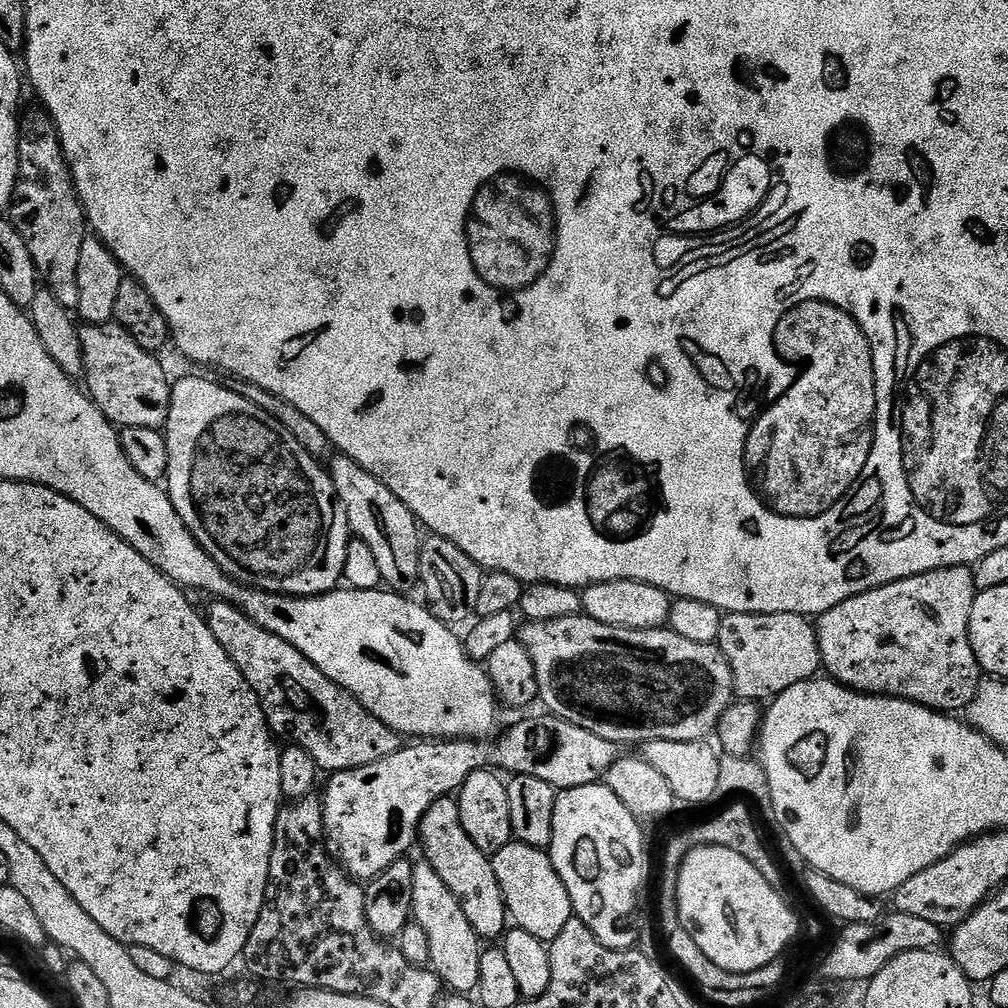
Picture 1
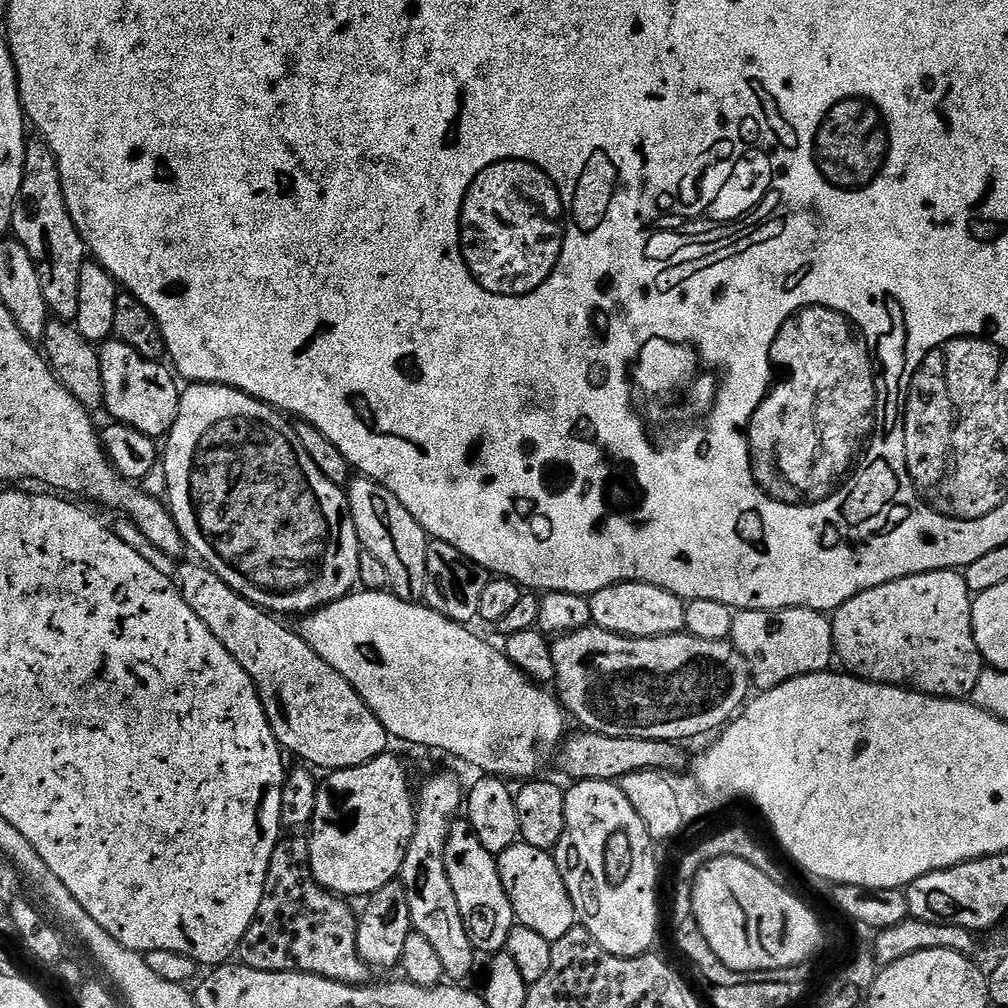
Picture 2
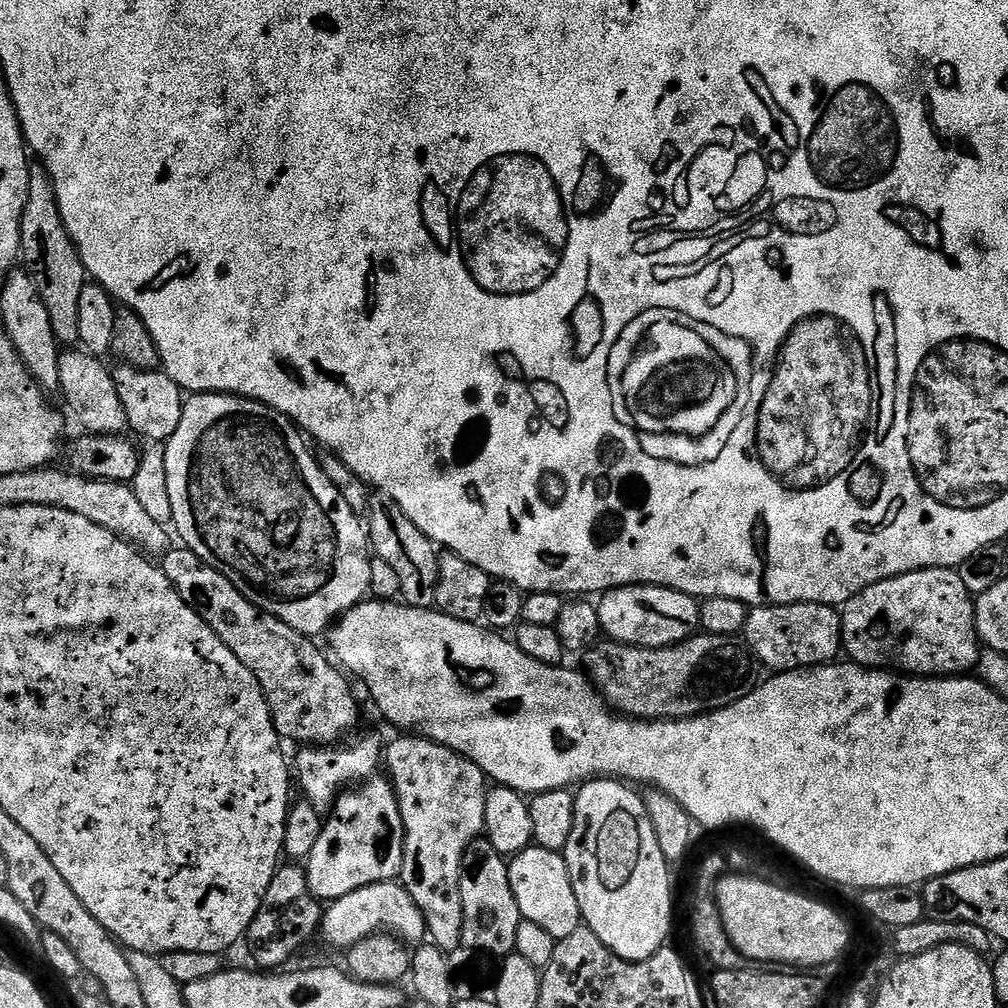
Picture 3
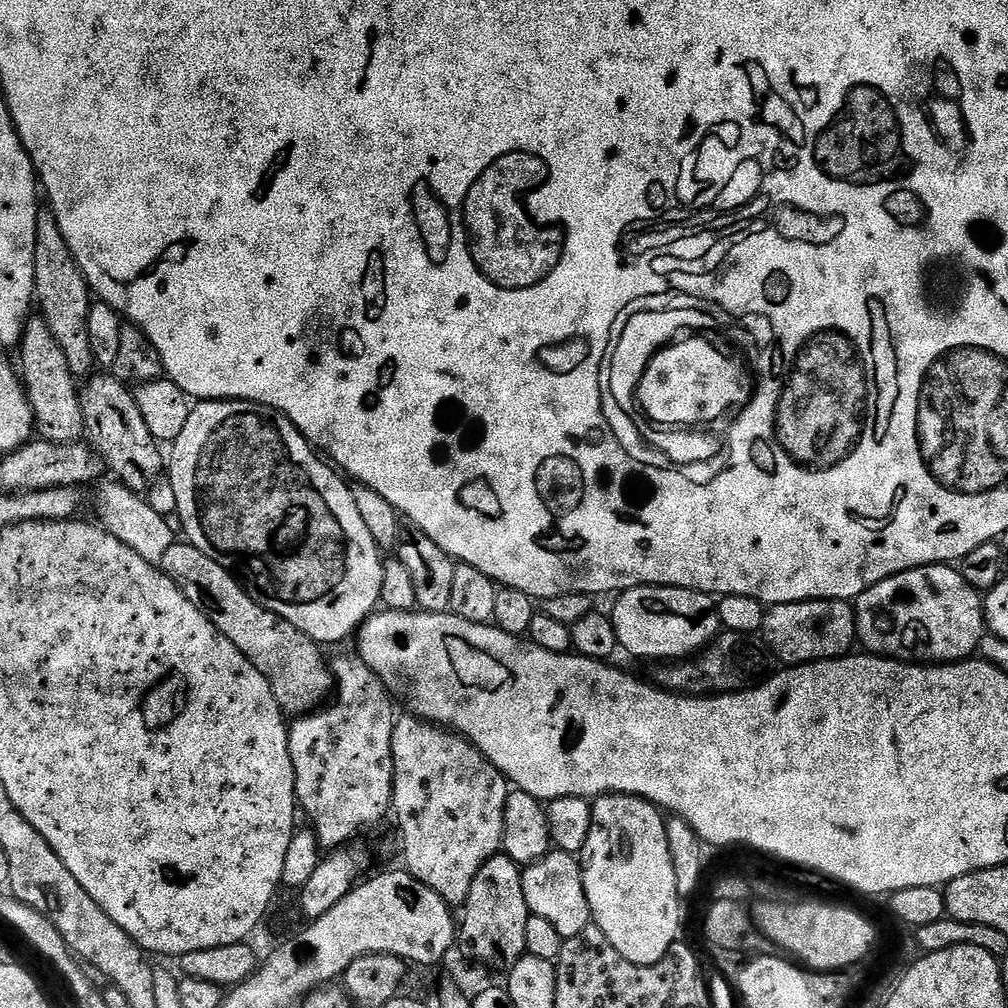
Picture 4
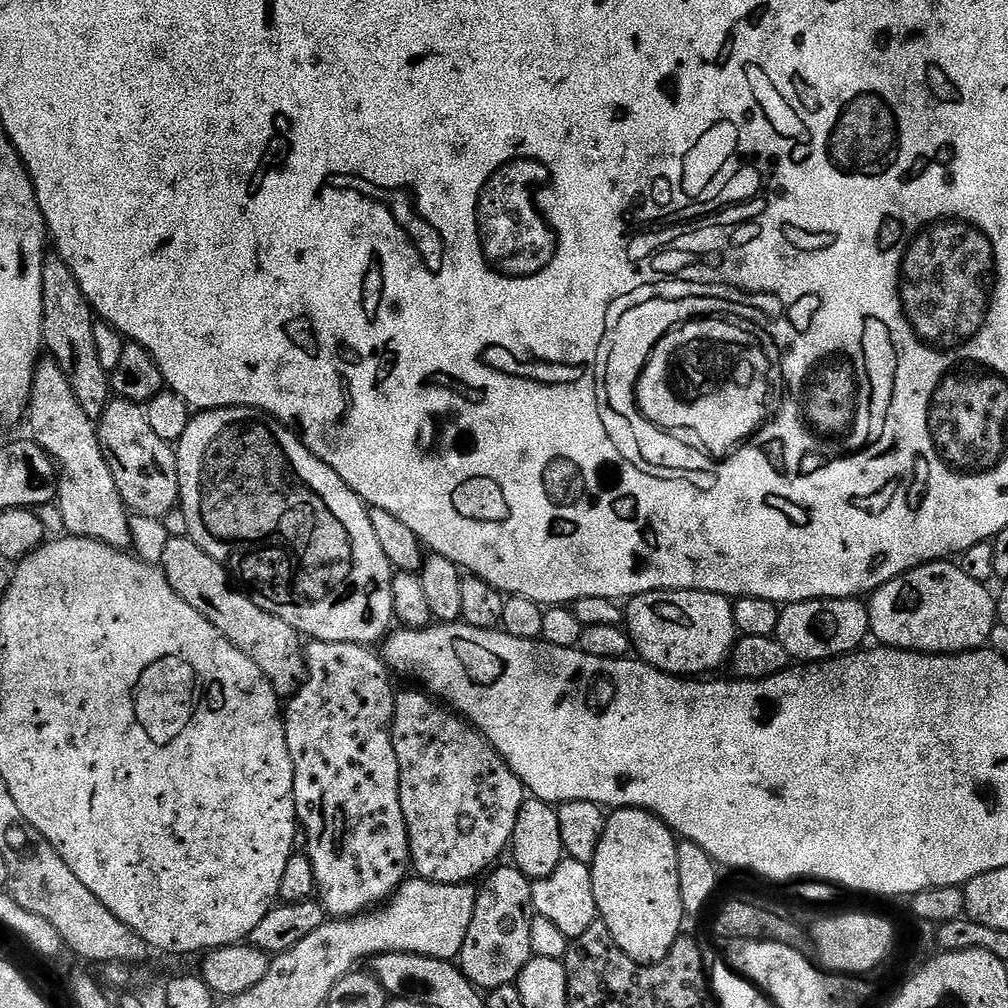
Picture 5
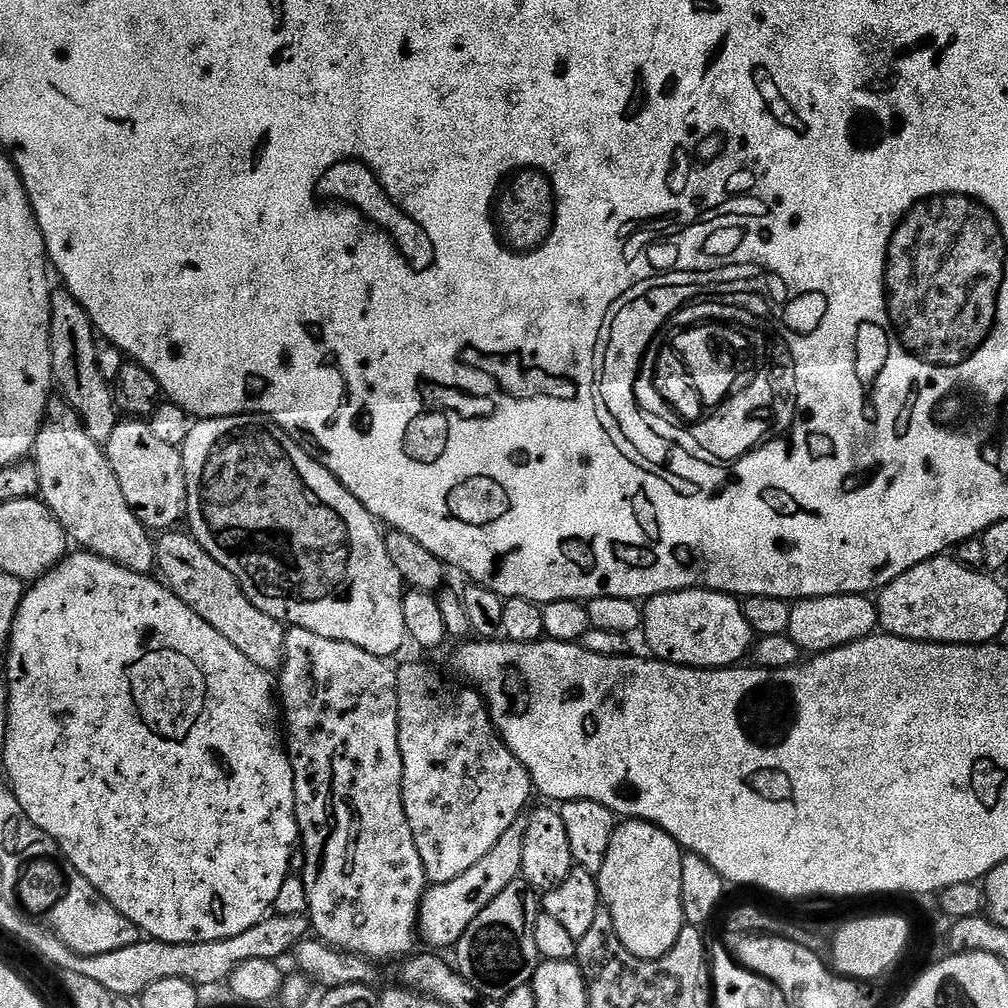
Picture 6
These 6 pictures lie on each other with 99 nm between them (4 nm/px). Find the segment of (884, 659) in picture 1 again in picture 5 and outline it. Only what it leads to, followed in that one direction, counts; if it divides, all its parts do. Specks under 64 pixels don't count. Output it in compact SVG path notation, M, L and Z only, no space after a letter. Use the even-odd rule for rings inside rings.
M934 560L930 564L918 566L871 593L867 601L871 639L885 648L901 648L903 652L925 654L973 652L976 648L985 647L991 641L992 632L998 623L997 597L990 589L988 584L979 584L974 582L974 578L962 574L959 563L956 562Z

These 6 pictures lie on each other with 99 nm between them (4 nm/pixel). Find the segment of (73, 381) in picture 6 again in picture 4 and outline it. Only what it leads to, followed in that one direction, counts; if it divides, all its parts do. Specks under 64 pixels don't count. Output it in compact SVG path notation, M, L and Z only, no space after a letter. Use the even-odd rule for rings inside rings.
M41 210L38 214L38 230L34 234L34 286L39 315L46 326L50 326L54 342L62 346L66 362L70 362L70 370L78 378L87 377L97 367L90 350L90 333L86 331L86 318L92 309L94 296L50 210Z

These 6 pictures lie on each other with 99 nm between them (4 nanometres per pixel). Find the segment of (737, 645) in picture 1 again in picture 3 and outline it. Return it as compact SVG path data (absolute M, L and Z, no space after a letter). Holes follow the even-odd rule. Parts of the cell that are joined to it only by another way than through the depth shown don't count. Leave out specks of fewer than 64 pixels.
M766 604L751 609L742 633L753 656L773 673L831 664L841 655L844 639L840 612L830 604Z

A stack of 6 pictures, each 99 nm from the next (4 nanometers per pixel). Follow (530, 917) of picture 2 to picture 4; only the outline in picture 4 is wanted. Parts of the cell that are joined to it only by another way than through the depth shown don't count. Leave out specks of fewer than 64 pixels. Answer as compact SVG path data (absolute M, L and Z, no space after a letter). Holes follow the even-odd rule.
M553 850L538 862L527 865L521 871L522 895L526 898L529 913L546 918L565 940L574 938L592 923L590 902L586 902L586 890L582 886L582 870L579 859L573 853Z

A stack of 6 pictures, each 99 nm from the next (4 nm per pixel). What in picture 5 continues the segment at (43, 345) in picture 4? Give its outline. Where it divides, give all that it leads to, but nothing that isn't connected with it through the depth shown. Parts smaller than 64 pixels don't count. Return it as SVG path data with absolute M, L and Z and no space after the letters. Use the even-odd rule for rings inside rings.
M51 358L41 359L36 366L34 382L28 399L26 425L31 439L36 441L46 454L52 457L60 474L60 485L56 491L55 503L62 514L64 532L70 536L81 536L102 542L111 548L128 550L132 548L132 521L128 507L124 504L122 494L118 494L118 486L114 486L114 474L110 474L110 466L106 466L106 458L102 454L100 434L97 421L92 420L82 410L78 398L74 398L74 390L70 390L70 381L62 374L62 366Z

